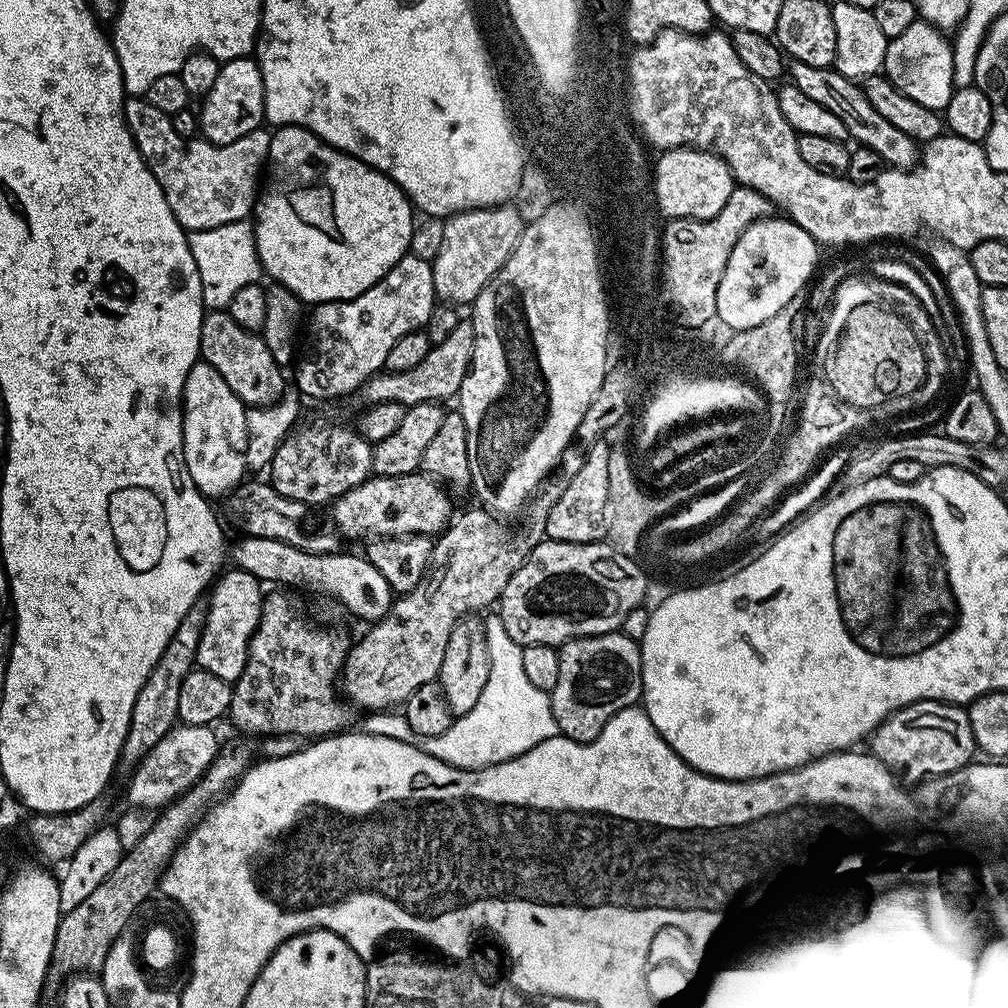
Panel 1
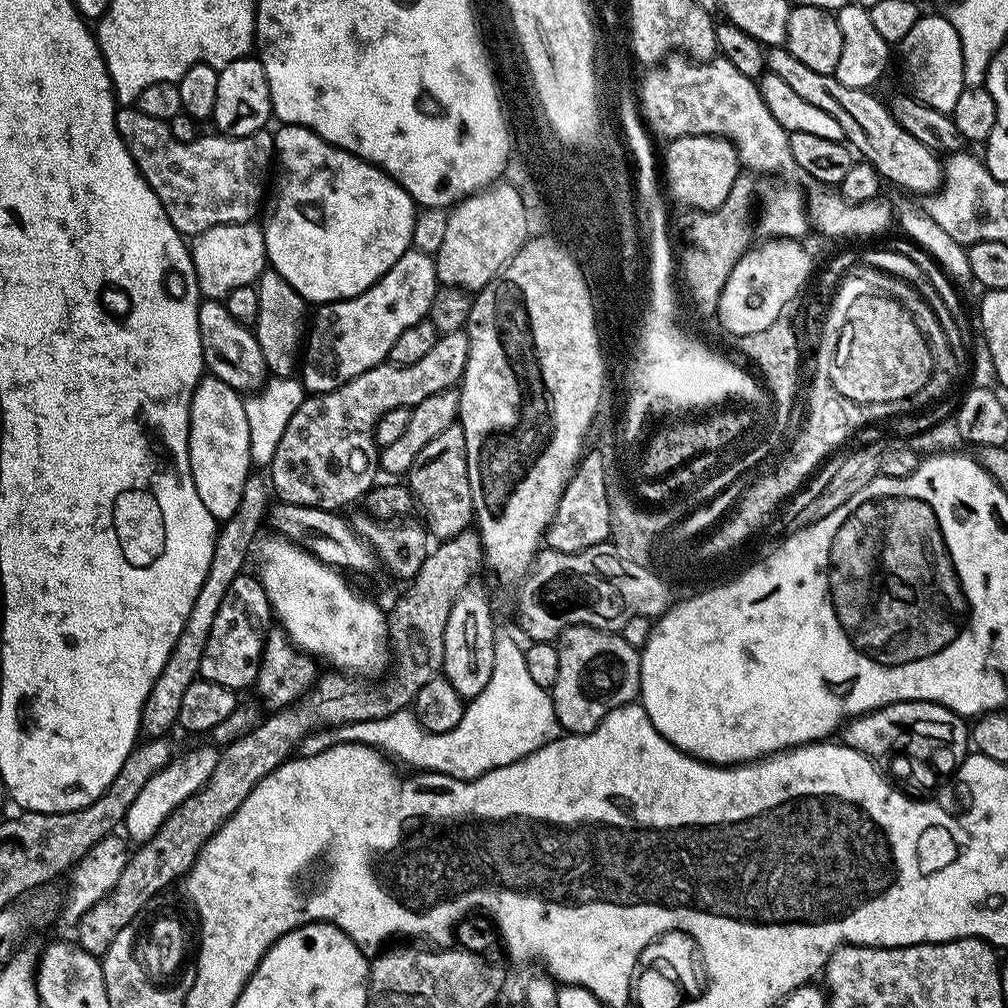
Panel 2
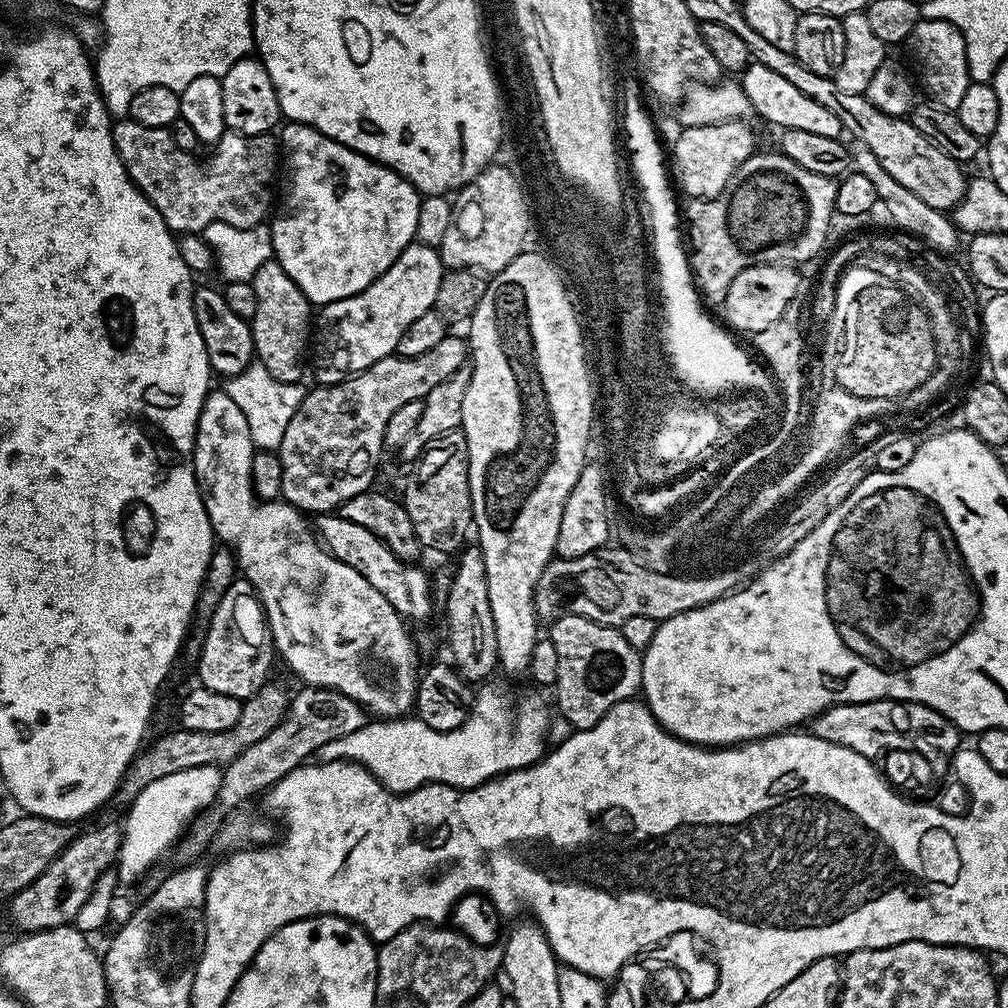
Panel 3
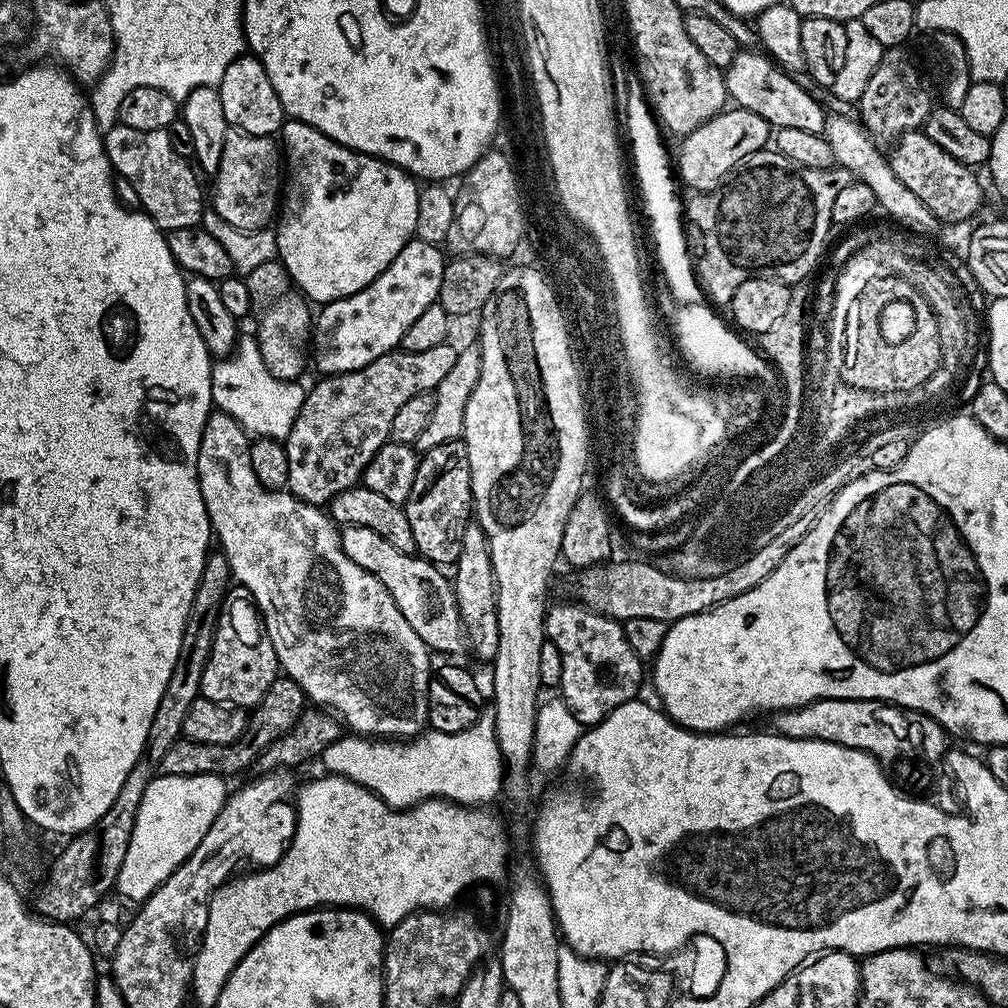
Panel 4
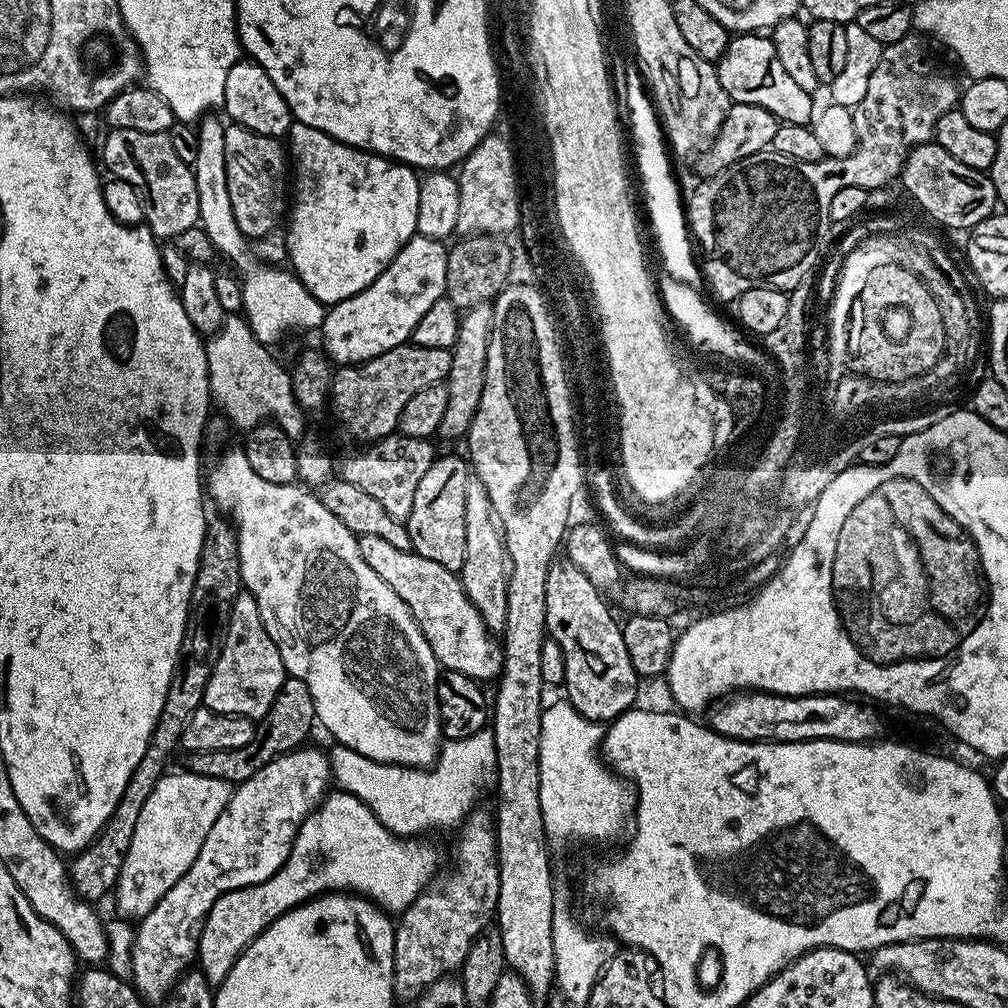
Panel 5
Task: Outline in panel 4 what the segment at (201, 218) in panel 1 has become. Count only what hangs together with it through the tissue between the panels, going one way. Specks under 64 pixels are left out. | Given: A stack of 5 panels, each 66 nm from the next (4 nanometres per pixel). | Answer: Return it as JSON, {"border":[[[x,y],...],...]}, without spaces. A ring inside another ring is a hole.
{"border":[[[118,122],[110,131],[103,133],[103,137],[104,149],[115,175],[128,180],[140,199],[139,207],[161,230],[168,233],[179,227],[194,227],[201,223],[206,209],[204,196],[200,193],[201,177],[197,169],[185,157],[179,156],[174,146],[170,146],[167,130],[134,130]],[[228,131],[222,162],[214,174],[214,180],[216,189],[212,192],[210,204],[225,222],[244,232],[269,227],[282,200],[282,152],[277,141],[270,136]]]}

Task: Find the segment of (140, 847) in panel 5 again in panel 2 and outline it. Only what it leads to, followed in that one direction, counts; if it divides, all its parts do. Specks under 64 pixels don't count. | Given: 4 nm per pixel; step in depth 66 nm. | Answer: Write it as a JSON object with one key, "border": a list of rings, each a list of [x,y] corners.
{"border":[[[215,747],[212,748],[192,748],[181,756],[180,753],[173,755],[171,762],[142,786],[142,792],[138,798],[134,798],[134,806],[130,806],[123,823],[123,827],[128,828],[136,842],[149,840],[179,804],[186,802],[186,798],[195,796],[204,787],[210,774],[214,774],[214,766],[218,766],[220,757],[220,752]]]}

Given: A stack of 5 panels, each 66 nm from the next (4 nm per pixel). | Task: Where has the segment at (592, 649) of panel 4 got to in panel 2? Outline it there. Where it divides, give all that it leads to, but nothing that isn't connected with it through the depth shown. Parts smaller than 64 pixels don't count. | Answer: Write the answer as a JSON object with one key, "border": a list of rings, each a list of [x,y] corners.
{"border":[[[570,626],[567,630],[560,633],[558,643],[558,682],[551,688],[550,693],[553,702],[553,708],[556,711],[557,722],[561,729],[568,734],[583,734],[592,732],[600,725],[601,720],[606,718],[606,714],[610,714],[615,708],[621,708],[623,704],[631,704],[637,699],[640,691],[640,652],[634,646],[630,646],[630,642],[626,642],[623,635],[616,632],[606,632],[602,628],[587,628],[586,626]]]}

